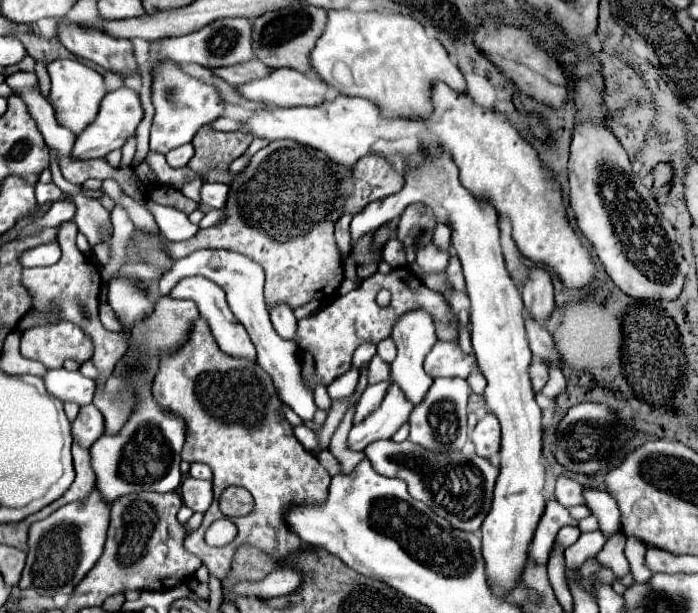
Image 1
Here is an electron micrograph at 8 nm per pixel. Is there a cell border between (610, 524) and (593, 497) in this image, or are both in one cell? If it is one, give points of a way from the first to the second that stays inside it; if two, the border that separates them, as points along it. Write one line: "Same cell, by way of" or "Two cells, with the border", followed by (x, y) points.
Same cell, by way of (604, 510)

